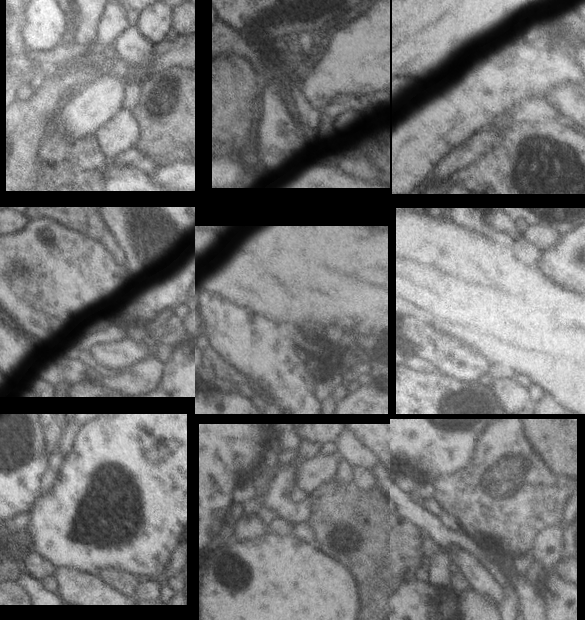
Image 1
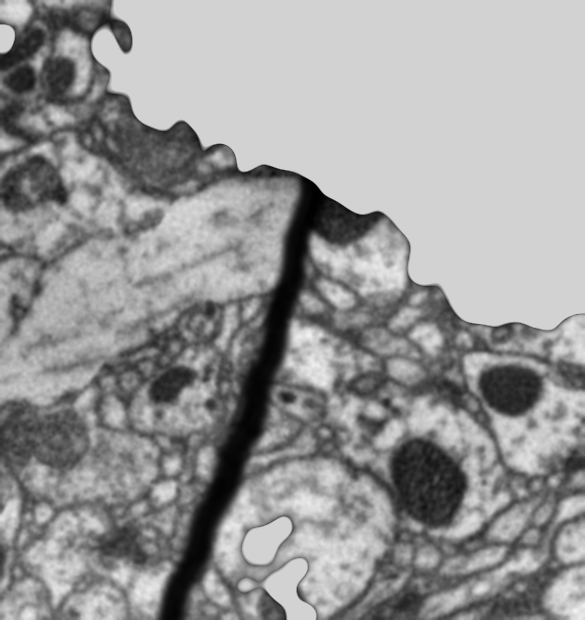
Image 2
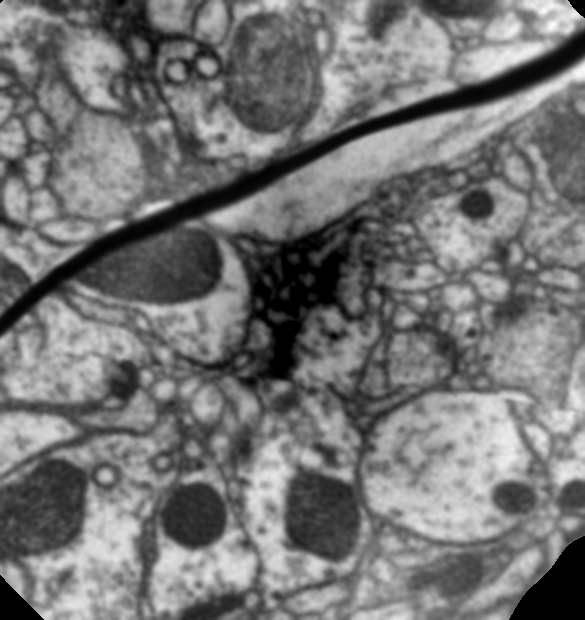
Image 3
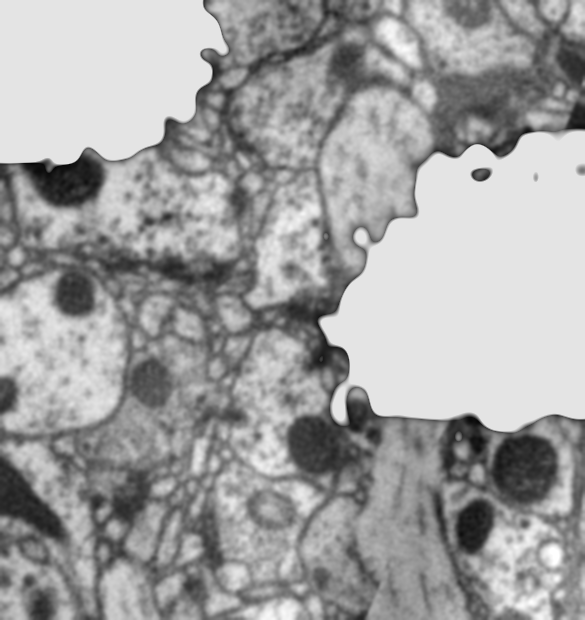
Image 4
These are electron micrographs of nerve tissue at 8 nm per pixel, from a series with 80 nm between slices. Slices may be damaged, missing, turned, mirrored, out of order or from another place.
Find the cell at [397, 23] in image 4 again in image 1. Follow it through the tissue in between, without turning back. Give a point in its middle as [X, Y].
[220, 174]

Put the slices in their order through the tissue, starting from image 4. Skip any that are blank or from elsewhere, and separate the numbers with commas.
4, 1, 3, 2

